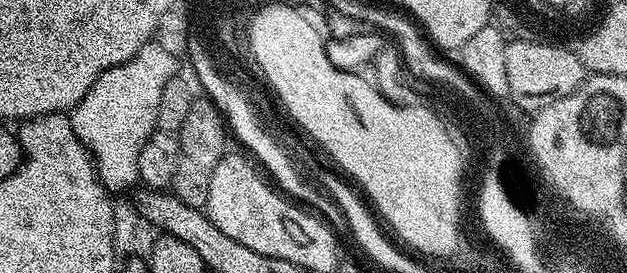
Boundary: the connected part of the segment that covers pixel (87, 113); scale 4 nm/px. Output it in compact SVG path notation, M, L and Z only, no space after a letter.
M157 43L143 45L138 55L129 61L98 75L94 87L70 110L74 135L78 135L92 154L105 189L128 189L139 182L138 155L142 152L142 143L157 132L158 99L162 99L162 91L170 78L177 76L176 63L178 57L166 47Z

